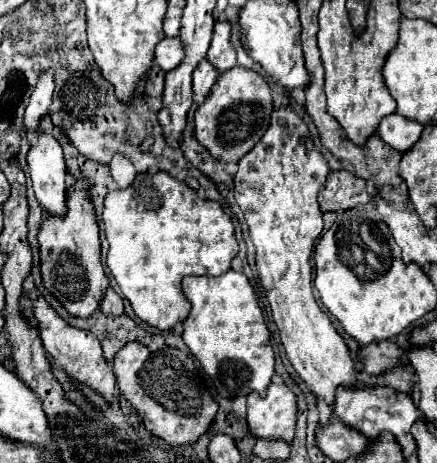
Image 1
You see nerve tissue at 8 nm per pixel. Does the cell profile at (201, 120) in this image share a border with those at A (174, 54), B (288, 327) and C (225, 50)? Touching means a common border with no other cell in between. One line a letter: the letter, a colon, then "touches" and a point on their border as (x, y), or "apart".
A: apart
B: touches (261, 136)
C: touches (228, 69)

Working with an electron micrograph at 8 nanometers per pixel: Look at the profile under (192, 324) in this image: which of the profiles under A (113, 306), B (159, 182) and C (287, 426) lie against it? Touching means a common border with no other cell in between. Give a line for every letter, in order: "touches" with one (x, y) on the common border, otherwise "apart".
A: apart
B: touches (185, 294)
C: touches (258, 393)

